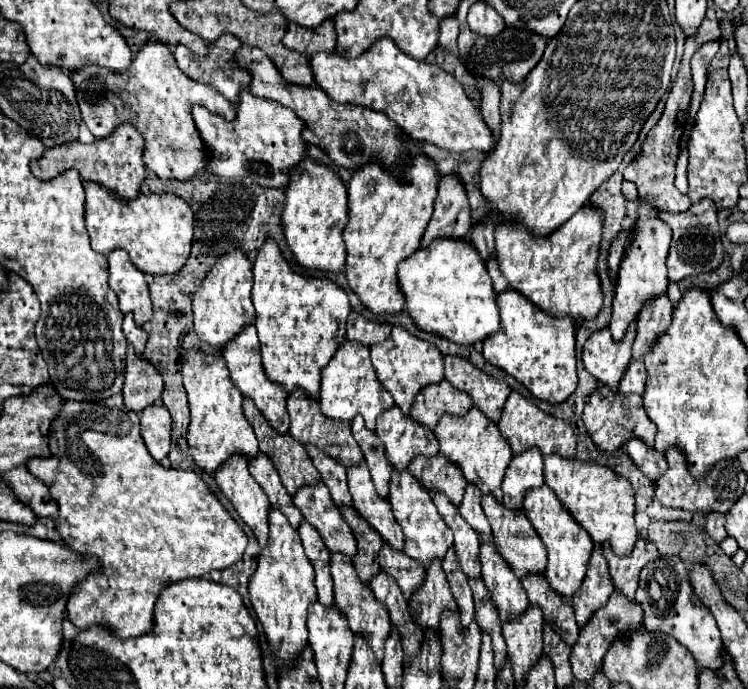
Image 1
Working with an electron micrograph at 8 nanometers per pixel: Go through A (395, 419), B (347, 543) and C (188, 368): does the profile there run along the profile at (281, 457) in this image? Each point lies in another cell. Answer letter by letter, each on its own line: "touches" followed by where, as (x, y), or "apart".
A: apart
B: touches (306, 485)
C: touches (256, 438)

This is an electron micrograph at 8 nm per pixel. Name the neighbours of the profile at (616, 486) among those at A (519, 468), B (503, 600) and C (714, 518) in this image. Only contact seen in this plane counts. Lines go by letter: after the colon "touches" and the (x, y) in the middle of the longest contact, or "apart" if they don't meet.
A: touches (542, 469)
B: apart
C: apart

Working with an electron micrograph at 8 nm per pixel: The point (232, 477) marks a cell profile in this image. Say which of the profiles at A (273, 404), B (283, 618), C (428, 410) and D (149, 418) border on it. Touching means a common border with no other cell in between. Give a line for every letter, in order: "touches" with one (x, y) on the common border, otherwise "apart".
A: apart
B: touches (268, 527)
C: apart
D: apart

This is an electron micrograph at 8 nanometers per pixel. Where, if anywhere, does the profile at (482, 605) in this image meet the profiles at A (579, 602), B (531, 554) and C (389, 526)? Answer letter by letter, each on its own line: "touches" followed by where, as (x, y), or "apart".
A: apart
B: apart
C: apart

